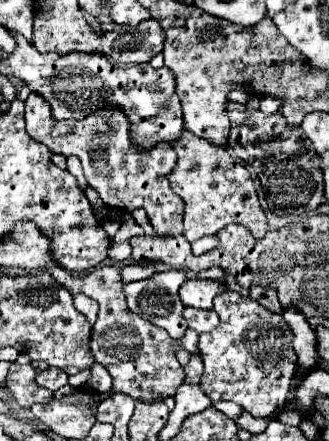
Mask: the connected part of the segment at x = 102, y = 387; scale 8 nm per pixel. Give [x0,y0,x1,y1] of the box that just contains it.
[89,363,111,393]

